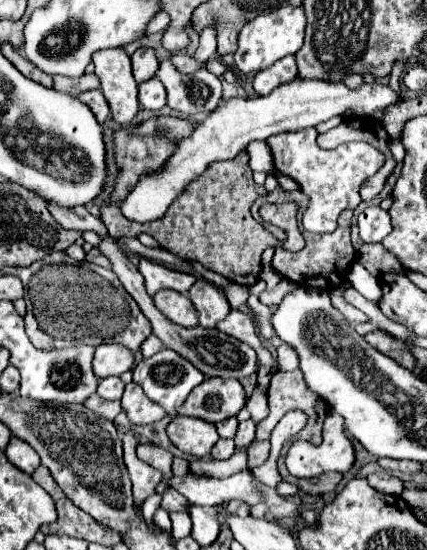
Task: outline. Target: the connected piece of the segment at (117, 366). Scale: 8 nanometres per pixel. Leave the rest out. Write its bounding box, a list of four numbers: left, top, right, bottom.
[94,345,134,379]

